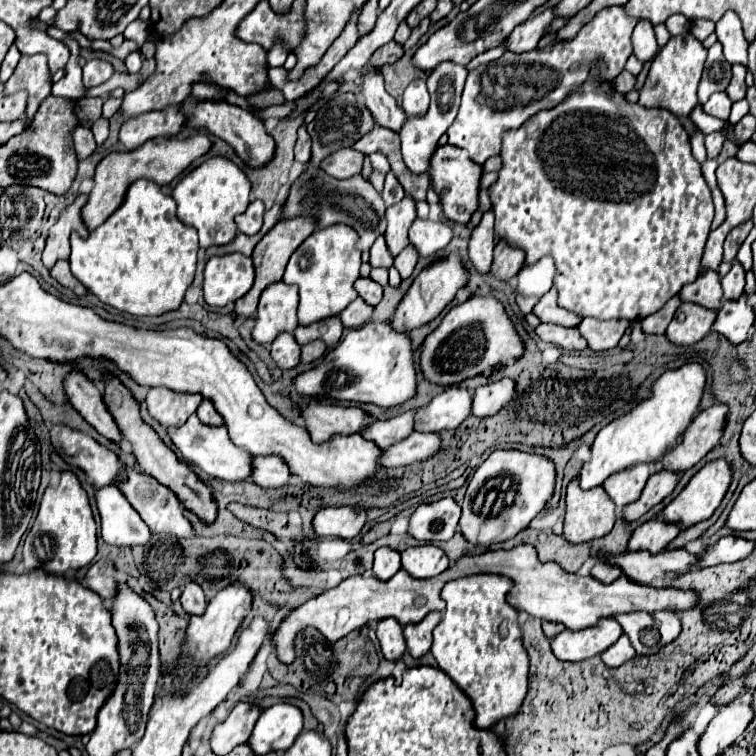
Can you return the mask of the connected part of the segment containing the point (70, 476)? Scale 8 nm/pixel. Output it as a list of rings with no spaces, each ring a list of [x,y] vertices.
[[[61,472],[59,484],[55,488],[47,488],[37,512],[37,518],[33,522],[33,528],[29,530],[25,544],[23,544],[23,562],[25,562],[25,570],[33,570],[33,568],[45,568],[51,574],[65,574],[67,570],[77,570],[87,566],[97,554],[97,524],[93,518],[93,510],[89,504],[89,496],[85,492],[85,488],[81,486],[79,478],[75,476],[75,472]]]

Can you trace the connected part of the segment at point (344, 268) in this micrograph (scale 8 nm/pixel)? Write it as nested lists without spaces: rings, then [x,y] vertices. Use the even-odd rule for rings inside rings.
[[[333,224],[315,230],[289,258],[283,282],[299,286],[299,324],[311,324],[329,316],[341,314],[341,310],[357,298],[355,280],[361,268],[361,250],[357,248],[359,234],[347,224]]]

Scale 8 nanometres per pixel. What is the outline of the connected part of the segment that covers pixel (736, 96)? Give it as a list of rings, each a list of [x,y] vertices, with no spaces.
[[[735,64],[733,66],[733,78],[731,78],[729,86],[727,86],[727,94],[729,94],[729,98],[733,102],[745,98],[745,90],[747,90],[747,86],[745,86],[745,74],[747,74],[747,68],[743,64]]]

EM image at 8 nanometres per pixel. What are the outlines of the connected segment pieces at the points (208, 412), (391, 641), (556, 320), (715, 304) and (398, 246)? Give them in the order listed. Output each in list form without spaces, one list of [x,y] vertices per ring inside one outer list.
[[[207,400],[201,402],[201,406],[197,408],[197,416],[199,416],[199,420],[203,424],[209,424],[209,426],[221,426],[223,424],[223,416],[219,416],[219,412],[215,410],[211,400],[209,402]]]
[[[383,618],[377,622],[377,638],[387,660],[399,660],[403,656],[405,652],[403,626],[399,626],[395,618]]]
[[[551,288],[545,296],[541,296],[537,306],[533,308],[533,314],[541,322],[551,322],[551,324],[567,326],[567,328],[573,328],[573,326],[577,326],[581,322],[581,316],[571,314],[571,312],[563,310],[561,306],[557,306],[557,290],[555,288]]]
[[[703,268],[703,272],[699,272],[697,280],[691,284],[685,284],[679,292],[681,302],[695,302],[701,306],[709,306],[713,310],[719,308],[721,304],[721,284],[719,284],[719,276],[715,270]]]
[[[405,196],[401,202],[397,202],[385,210],[385,218],[387,218],[385,240],[387,240],[391,254],[397,256],[409,244],[407,230],[413,224],[413,220],[417,218],[415,200],[411,196]]]

